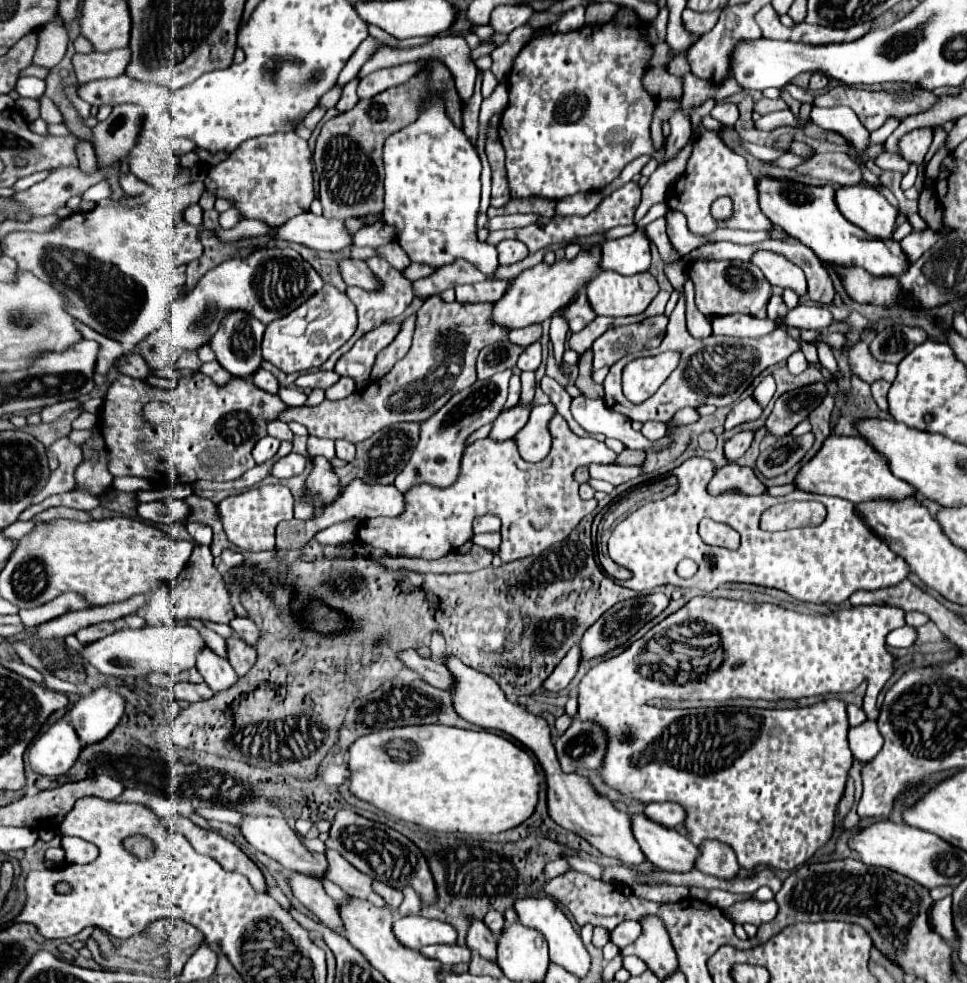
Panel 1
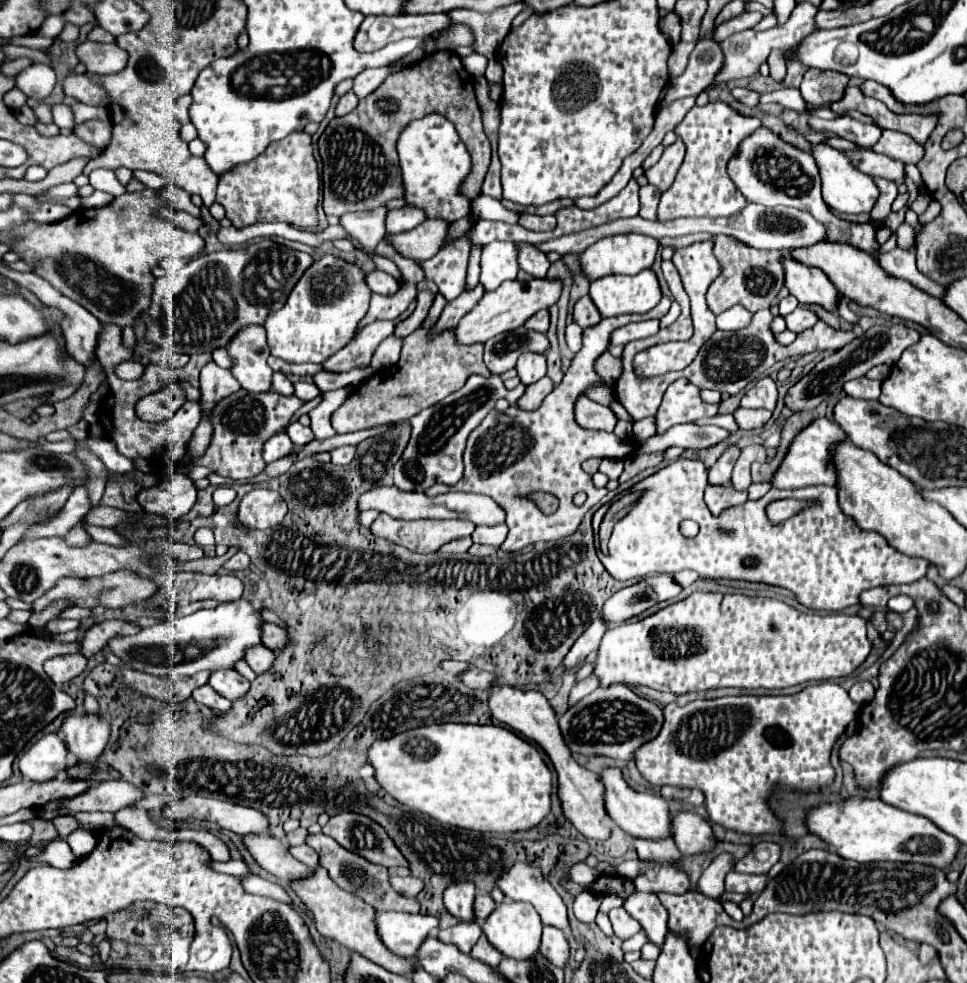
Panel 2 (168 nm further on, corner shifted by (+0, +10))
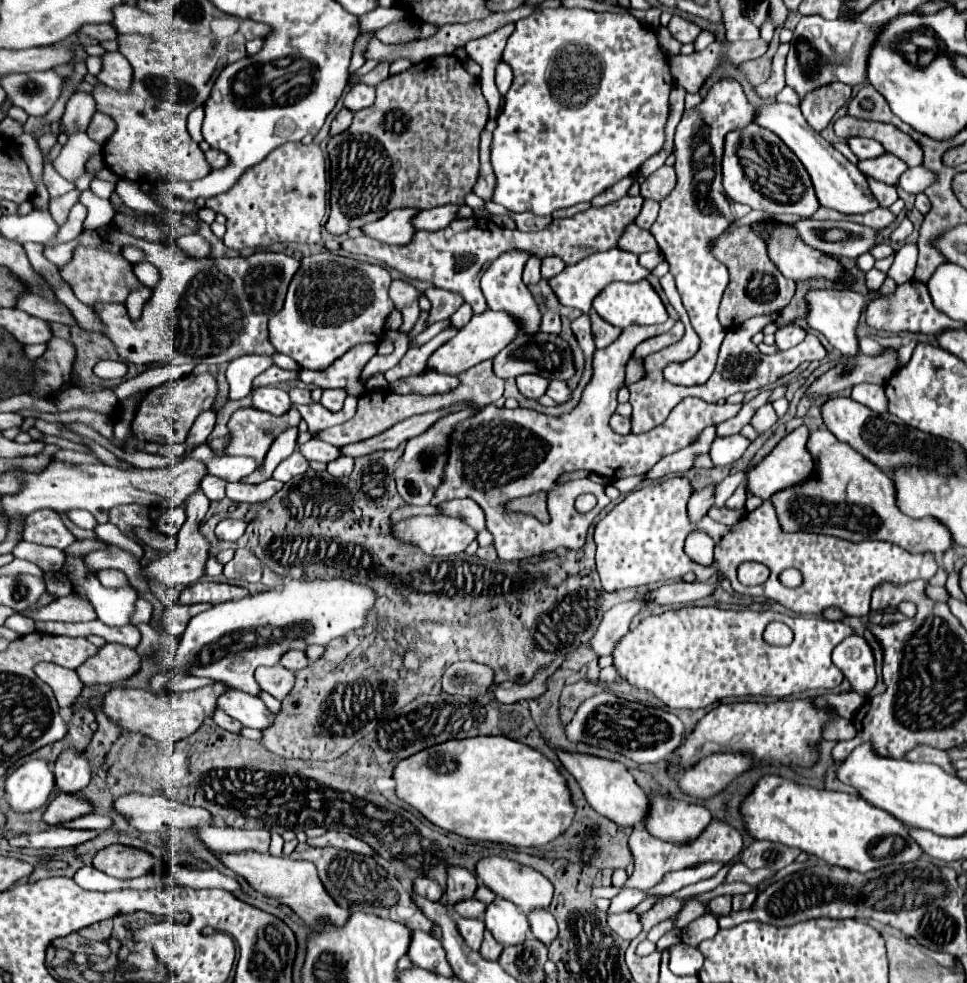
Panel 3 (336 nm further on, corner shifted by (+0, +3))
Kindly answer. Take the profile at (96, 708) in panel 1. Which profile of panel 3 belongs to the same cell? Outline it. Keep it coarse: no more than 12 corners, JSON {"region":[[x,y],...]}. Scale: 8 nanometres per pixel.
{"region":[[64,751],[54,765],[56,789],[76,795],[90,783],[82,753]]}

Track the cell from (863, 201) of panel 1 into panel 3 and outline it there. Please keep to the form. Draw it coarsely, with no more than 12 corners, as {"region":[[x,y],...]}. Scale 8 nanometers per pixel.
{"region":[[798,105],[756,109],[754,123],[794,151],[822,207],[868,213],[878,201],[854,163],[812,131]]}

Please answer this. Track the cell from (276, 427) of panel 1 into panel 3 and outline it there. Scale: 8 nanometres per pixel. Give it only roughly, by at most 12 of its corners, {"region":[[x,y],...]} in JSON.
{"region":[[320,439],[300,447],[308,461],[330,463],[338,459],[340,447]]}

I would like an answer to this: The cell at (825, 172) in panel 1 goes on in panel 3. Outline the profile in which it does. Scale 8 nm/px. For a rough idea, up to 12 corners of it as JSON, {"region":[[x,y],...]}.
{"region":[[926,167],[908,169],[900,187],[908,193],[922,193],[936,175]]}

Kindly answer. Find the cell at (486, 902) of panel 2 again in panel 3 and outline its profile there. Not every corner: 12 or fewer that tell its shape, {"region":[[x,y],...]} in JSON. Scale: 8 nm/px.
{"region":[[464,899],[454,905],[460,917],[482,917],[484,903]]}

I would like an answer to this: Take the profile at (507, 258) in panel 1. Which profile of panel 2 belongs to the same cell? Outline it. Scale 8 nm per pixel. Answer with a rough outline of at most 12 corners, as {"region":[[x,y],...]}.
{"region":[[518,244],[518,266],[530,276],[548,272],[548,258],[534,244]]}

